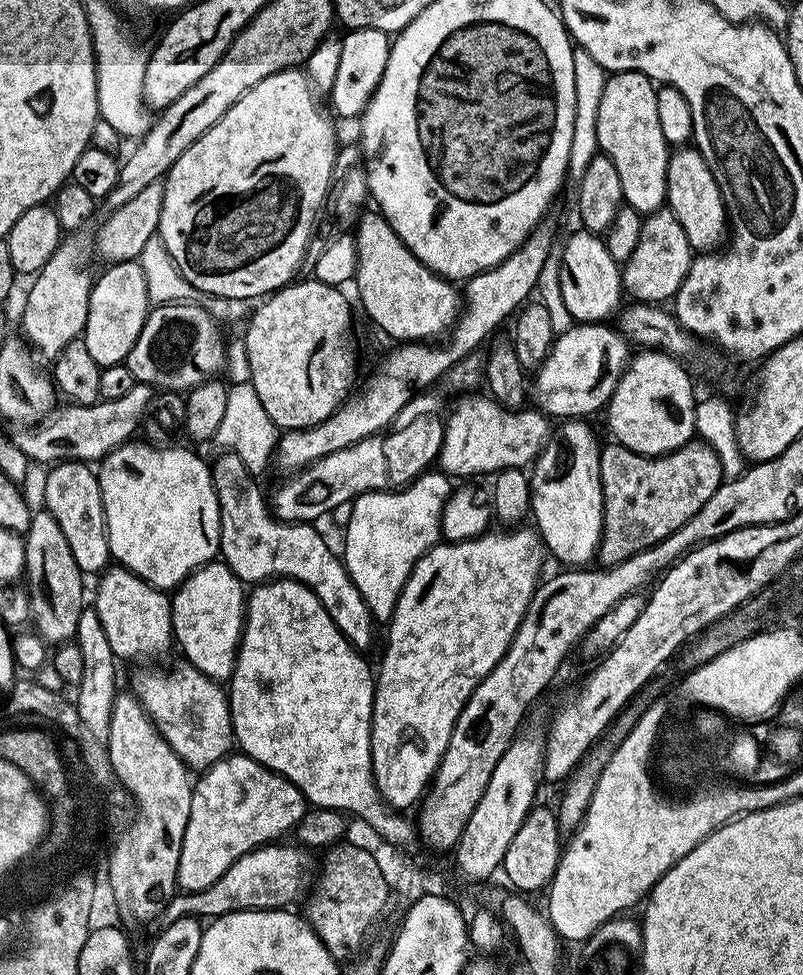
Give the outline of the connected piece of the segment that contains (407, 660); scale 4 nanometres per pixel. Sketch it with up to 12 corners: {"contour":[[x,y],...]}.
{"contour":[[535,527],[439,542],[374,676],[372,773],[425,795],[542,580]]}

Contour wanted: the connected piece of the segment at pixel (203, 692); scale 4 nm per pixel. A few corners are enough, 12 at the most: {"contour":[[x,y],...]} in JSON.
{"contour":[[187,662],[130,691],[192,770],[234,748],[225,689]]}

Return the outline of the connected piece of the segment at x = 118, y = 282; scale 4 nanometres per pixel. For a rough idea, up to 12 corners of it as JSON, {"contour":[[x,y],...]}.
{"contour":[[136,260],[95,277],[82,337],[100,369],[127,361],[150,311]]}

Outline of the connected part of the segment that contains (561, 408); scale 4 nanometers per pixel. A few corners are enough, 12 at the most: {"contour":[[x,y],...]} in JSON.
{"contour":[[607,323],[557,335],[532,398],[549,417],[607,405],[632,356]]}

